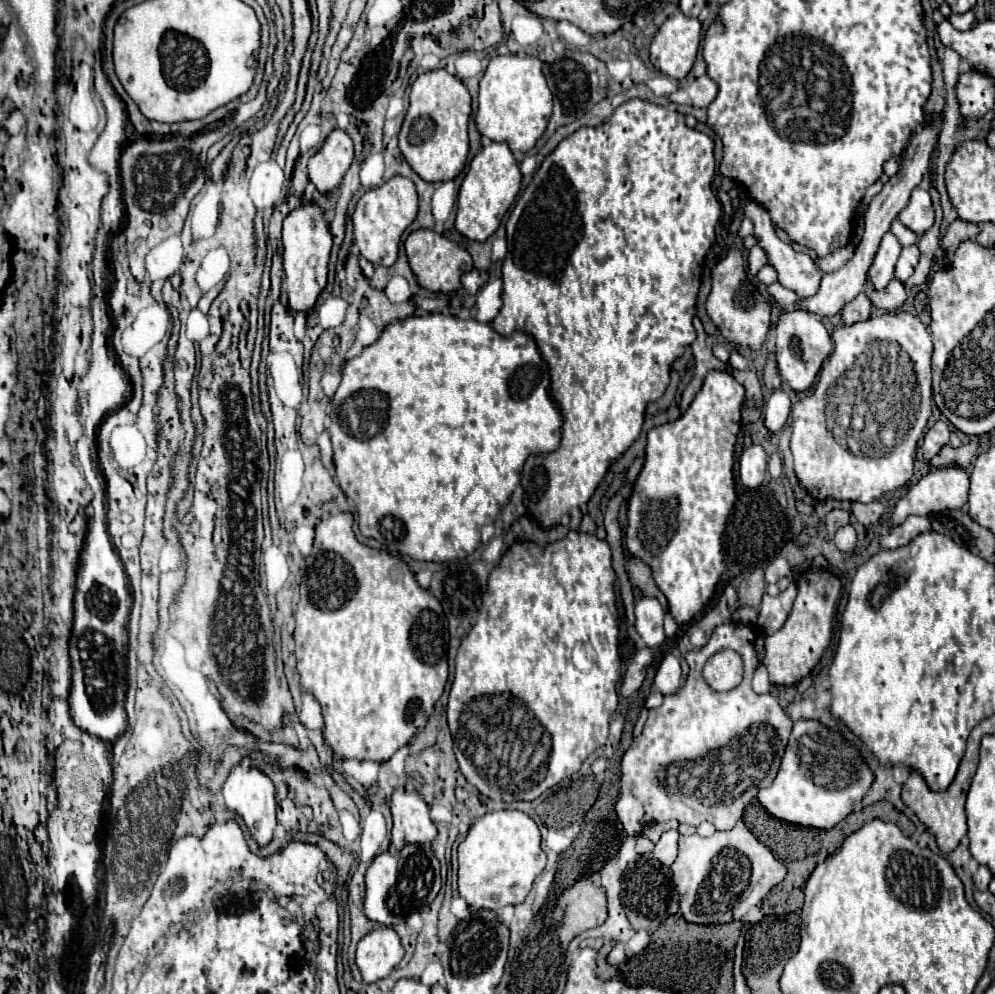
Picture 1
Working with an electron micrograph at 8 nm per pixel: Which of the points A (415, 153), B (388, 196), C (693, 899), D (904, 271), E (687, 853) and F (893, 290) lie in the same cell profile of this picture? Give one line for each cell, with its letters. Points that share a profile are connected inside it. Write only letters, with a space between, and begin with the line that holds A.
A
B
C E
D
F

